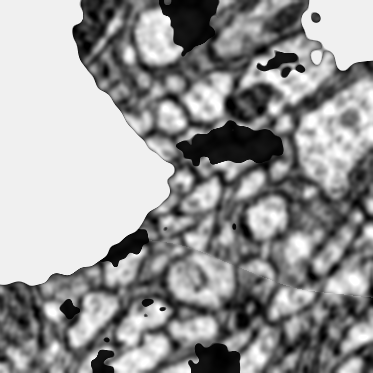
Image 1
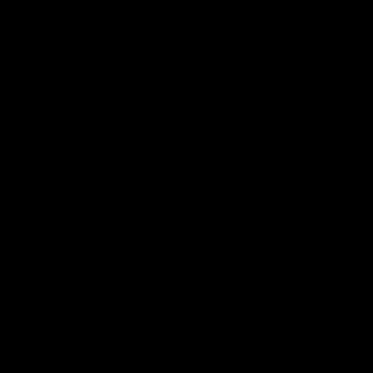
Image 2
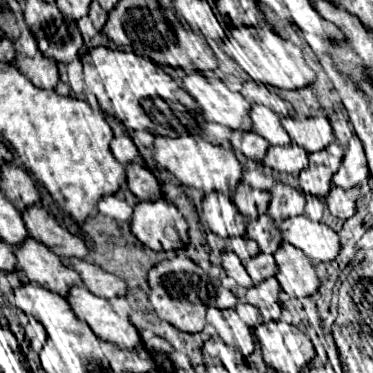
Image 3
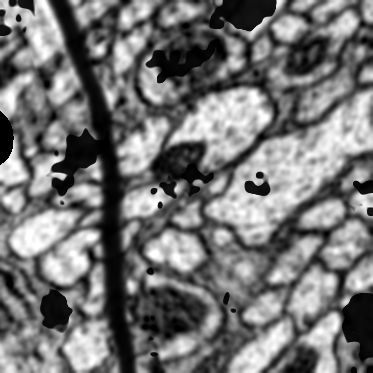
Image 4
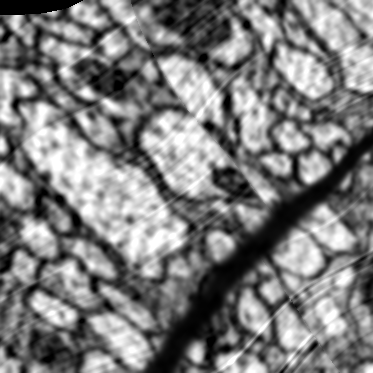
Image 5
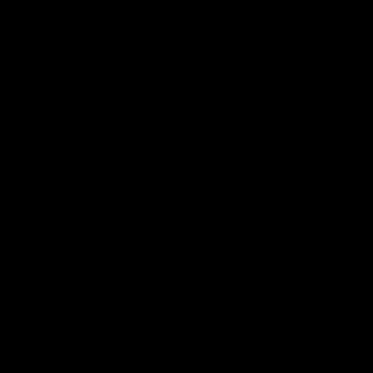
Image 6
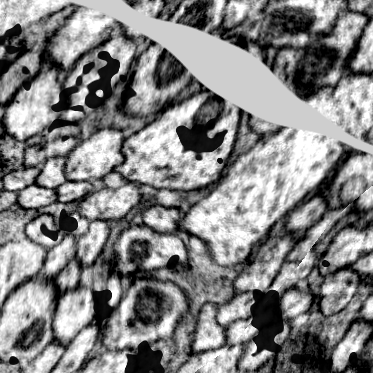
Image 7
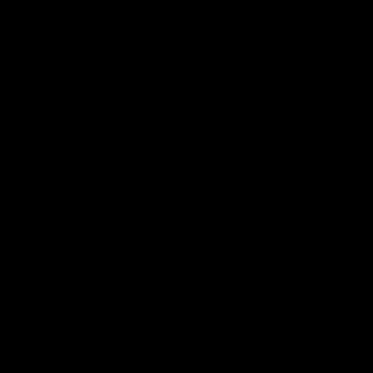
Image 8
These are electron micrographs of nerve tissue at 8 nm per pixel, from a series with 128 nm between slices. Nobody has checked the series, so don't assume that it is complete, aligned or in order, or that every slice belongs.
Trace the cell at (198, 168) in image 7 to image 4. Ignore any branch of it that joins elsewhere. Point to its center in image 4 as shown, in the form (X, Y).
(221, 128)

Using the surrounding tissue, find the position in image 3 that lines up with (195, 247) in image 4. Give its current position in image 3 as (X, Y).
(156, 230)

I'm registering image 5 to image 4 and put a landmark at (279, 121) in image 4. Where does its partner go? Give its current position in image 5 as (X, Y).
(115, 134)

